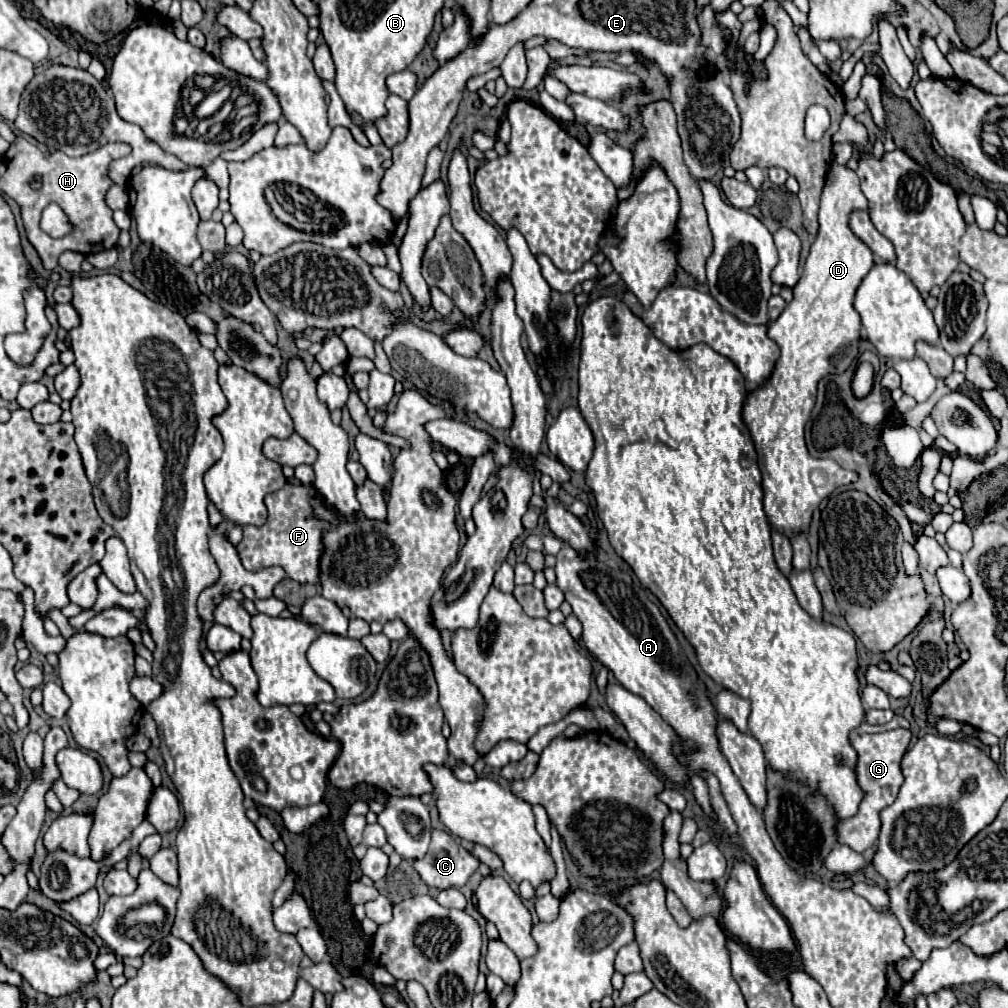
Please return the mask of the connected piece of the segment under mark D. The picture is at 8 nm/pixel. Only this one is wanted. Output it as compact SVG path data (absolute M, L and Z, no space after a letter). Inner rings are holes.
M833 163L829 169L829 183L823 189L821 195L821 209L819 209L819 233L815 243L811 245L809 257L803 267L803 275L799 283L793 287L793 301L787 303L785 311L777 317L777 321L769 323L767 335L779 345L781 355L775 363L773 373L769 379L753 389L743 405L743 421L751 433L751 439L757 449L757 461L763 475L763 491L765 491L765 513L771 523L771 529L781 529L789 539L793 539L793 529L809 529L811 515L817 509L817 505L829 497L837 487L843 483L853 483L857 479L857 473L841 469L835 461L827 459L815 459L809 455L805 445L805 423L811 415L811 409L815 405L817 395L817 383L821 377L829 373L843 373L859 355L857 343L859 343L859 313L853 309L853 295L861 283L861 279L871 271L873 267L873 253L871 249L857 239L851 229L847 227L847 217L853 209L867 207L867 199L861 191L861 183L855 171Z

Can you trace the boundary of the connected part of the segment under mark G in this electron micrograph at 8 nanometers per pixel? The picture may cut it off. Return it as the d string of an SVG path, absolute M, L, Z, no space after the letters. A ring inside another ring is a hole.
M893 729L873 735L857 735L851 739L853 749L857 751L857 763L855 763L855 775L857 783L863 791L863 801L859 805L859 811L849 819L835 819L835 831L837 831L837 843L849 845L853 851L863 853L877 841L881 821L879 811L887 805L891 805L899 793L899 787L903 783L903 775L899 769L899 761L903 753L907 751L911 741L909 729Z

